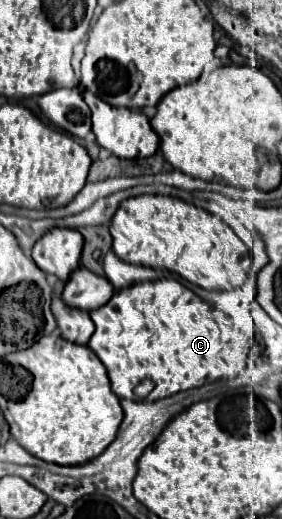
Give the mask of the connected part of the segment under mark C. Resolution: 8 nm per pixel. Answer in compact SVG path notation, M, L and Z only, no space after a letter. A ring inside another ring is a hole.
M175 279L125 287L107 305L91 311L91 319L95 333L87 345L107 367L111 389L121 399L137 399L133 387L143 379L155 383L147 401L157 401L221 377L237 377L246 368L249 352L258 355L253 360L260 360L262 349L255 340L255 321L250 331L254 335L243 335L229 315L205 303Z

